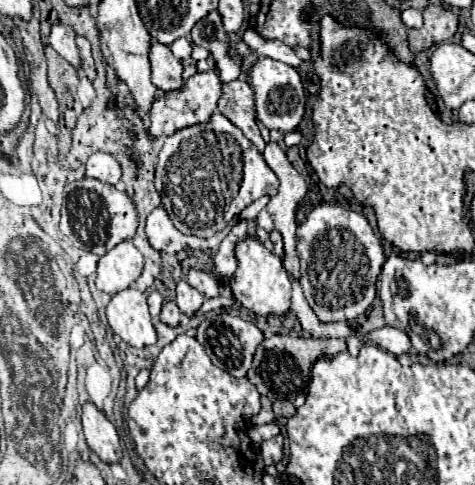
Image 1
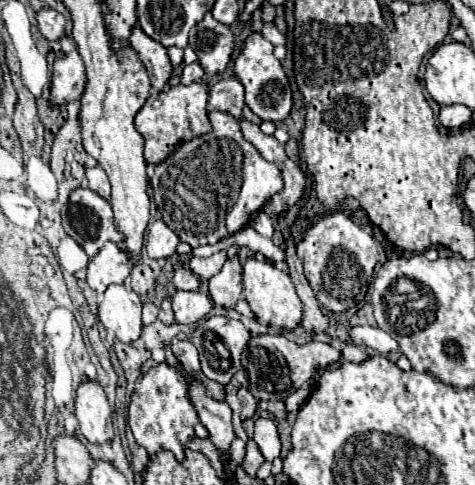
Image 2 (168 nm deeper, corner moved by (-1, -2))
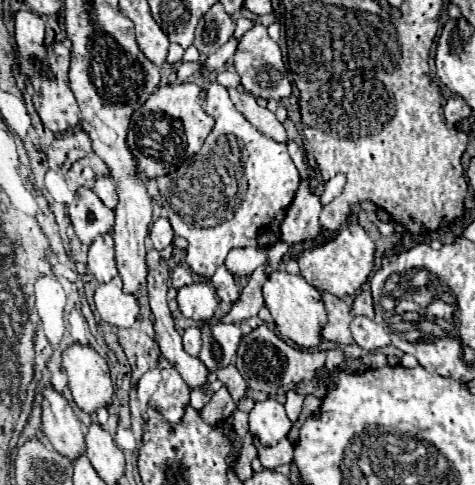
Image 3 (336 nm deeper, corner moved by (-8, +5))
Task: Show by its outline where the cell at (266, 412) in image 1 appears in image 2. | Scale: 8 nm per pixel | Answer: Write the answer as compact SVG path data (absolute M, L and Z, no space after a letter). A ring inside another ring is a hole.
M239 387L237 397L241 401L241 419L249 419L257 409L257 399L245 387Z

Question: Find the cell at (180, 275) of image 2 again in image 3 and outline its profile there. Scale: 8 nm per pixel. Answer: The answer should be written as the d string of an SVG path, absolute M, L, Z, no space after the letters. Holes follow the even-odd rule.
M178 264L178 266L174 268L174 272L172 272L172 278L170 278L170 282L172 282L172 286L174 286L176 290L178 290L178 288L182 288L182 286L194 284L190 268L188 268L186 264Z

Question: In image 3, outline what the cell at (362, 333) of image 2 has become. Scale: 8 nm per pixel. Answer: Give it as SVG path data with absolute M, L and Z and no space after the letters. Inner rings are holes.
M356 316L350 324L350 330L352 330L354 342L368 352L390 344L388 332L380 324L376 324L374 320L370 320L366 316Z

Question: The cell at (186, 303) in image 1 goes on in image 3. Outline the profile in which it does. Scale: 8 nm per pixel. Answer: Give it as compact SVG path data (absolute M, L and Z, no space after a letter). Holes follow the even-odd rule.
M196 282L178 290L178 306L186 318L206 320L214 316L218 308L216 288L206 282Z

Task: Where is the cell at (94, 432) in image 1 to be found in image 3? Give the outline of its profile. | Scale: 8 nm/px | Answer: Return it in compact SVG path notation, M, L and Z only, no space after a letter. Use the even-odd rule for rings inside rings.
M72 344L64 356L64 370L76 406L86 414L96 414L100 408L112 404L114 386L106 360L90 346Z

